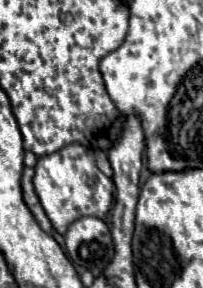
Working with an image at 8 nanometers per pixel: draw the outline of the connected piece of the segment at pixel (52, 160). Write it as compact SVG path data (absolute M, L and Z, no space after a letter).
M73 143L51 155L37 157L33 187L49 221L61 235L67 231L69 223L73 223L79 217L87 215L103 217L113 205L113 189L115 189L113 181L97 169L93 149L81 143Z

